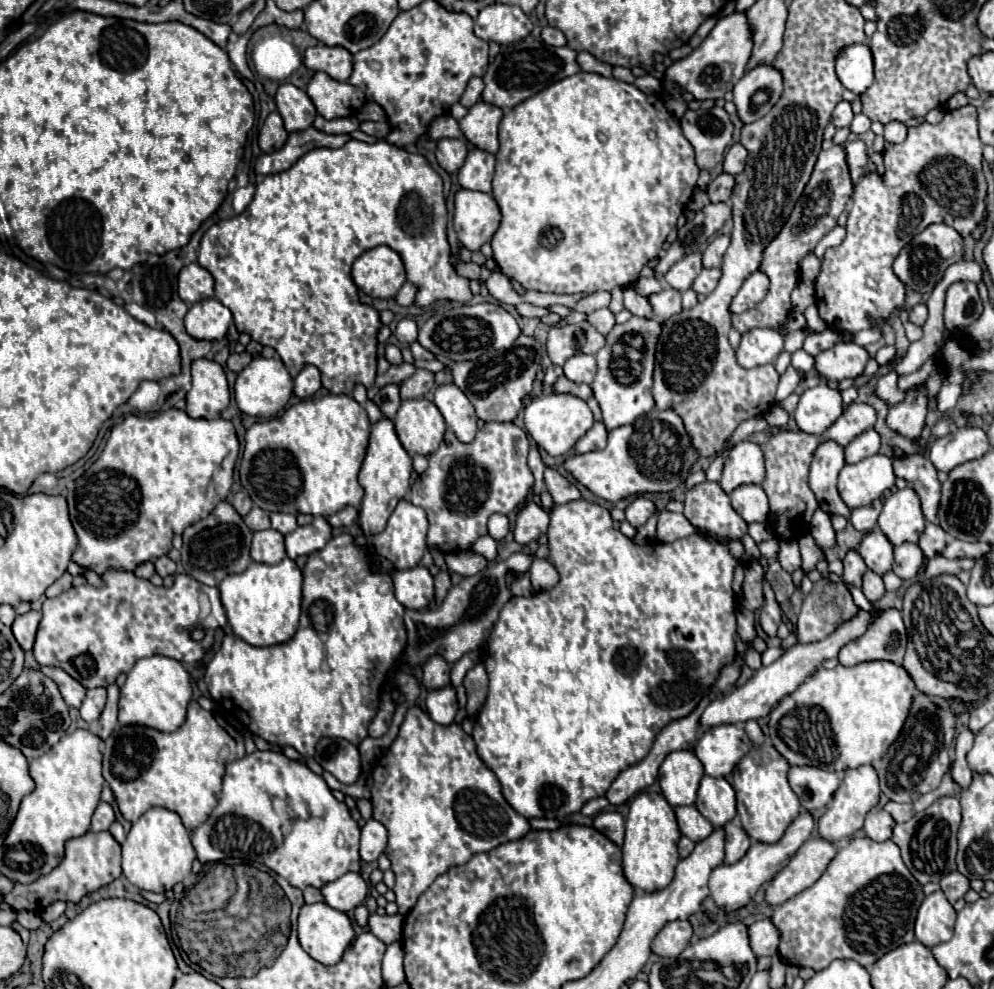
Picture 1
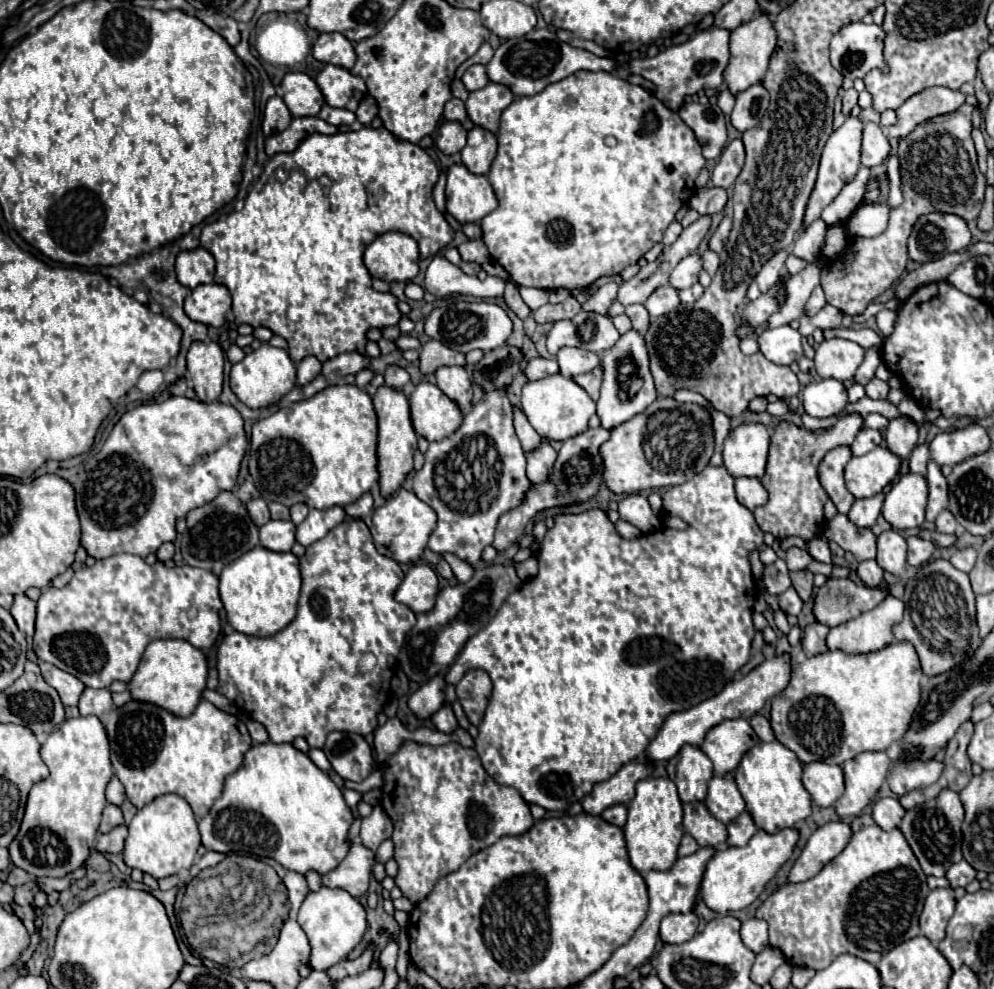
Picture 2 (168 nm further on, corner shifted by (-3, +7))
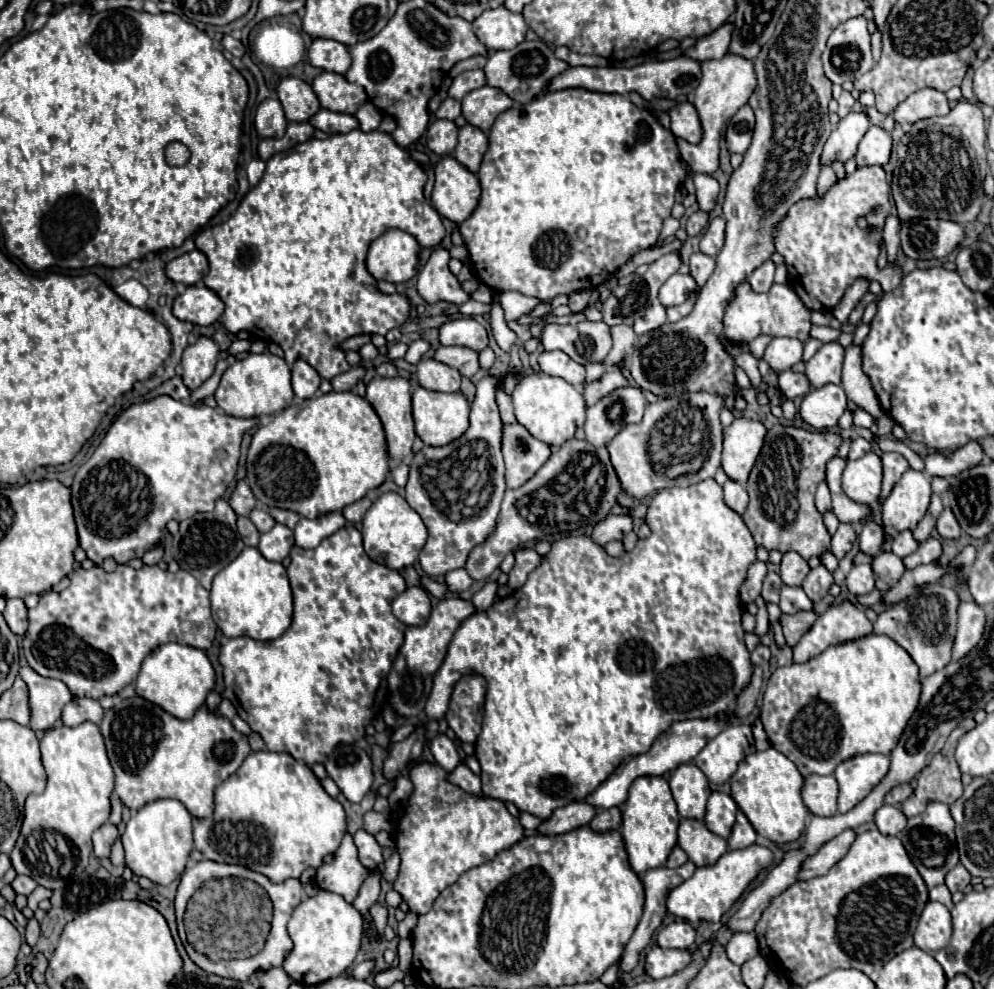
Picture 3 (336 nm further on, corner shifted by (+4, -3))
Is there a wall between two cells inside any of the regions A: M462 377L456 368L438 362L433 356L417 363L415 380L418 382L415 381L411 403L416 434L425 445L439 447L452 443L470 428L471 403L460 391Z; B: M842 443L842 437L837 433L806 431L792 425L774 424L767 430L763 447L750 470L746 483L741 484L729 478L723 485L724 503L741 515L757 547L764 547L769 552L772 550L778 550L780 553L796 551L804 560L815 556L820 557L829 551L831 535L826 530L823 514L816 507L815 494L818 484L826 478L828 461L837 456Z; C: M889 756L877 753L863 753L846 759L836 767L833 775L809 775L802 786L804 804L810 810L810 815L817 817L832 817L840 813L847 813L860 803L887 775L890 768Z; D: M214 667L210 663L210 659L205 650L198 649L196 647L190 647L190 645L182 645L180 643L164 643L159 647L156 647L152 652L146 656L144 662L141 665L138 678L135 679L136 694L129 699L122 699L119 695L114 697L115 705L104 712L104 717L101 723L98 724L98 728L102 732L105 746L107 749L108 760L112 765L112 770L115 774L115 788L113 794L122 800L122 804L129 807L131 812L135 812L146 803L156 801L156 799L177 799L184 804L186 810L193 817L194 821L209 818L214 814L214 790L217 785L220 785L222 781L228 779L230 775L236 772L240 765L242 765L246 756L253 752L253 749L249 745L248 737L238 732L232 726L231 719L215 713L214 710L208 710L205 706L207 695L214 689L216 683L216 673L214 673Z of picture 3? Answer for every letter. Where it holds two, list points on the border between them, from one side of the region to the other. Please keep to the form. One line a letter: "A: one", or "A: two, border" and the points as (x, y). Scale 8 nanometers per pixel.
A: two, border (416, 385), (443, 392), (459, 391)
B: two, border (745, 484), (744, 487), (748, 501), (741, 515)
C: two, border (833, 775), (838, 786), (836, 798), (838, 812)
D: two, border (136, 694), (155, 702), (179, 718), (189, 718), (203, 707)

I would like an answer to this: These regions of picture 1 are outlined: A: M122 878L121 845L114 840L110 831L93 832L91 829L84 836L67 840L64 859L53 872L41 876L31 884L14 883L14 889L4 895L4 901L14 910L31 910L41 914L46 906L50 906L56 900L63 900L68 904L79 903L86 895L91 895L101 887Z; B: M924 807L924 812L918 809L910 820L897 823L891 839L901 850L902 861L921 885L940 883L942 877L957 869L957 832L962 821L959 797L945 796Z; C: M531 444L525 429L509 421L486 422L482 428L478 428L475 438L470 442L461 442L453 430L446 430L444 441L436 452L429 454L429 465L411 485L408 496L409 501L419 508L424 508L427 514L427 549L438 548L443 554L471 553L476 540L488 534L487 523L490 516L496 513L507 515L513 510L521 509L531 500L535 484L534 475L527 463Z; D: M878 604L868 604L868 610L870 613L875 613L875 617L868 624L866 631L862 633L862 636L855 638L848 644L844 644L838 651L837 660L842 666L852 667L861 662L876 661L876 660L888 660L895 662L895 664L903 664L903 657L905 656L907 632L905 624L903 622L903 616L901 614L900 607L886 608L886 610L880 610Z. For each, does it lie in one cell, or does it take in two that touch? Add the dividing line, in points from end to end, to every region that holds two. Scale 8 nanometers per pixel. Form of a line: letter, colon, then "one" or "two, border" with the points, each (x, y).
A: one
B: one
C: one
D: one

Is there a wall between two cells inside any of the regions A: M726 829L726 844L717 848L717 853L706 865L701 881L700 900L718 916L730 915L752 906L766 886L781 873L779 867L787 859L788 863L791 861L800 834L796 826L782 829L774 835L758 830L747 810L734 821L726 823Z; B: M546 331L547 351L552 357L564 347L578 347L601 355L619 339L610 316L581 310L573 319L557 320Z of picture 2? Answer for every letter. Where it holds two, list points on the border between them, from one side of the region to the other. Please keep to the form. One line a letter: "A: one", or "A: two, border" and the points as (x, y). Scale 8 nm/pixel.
A: two, border (757, 829), (745, 844), (741, 846), (725, 845)
B: one

